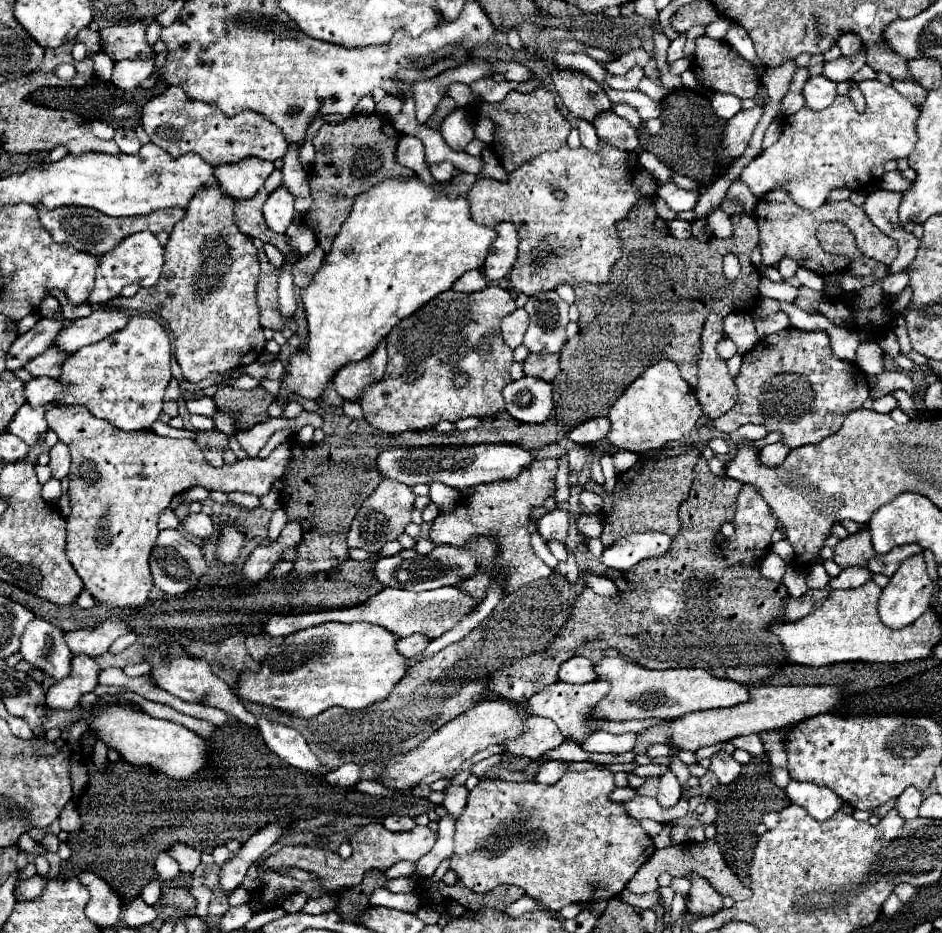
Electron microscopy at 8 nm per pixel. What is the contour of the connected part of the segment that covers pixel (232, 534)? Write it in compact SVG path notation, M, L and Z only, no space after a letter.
M224 526L214 556L222 566L234 566L236 560L240 558L240 550L244 548L244 544L246 538L234 526Z

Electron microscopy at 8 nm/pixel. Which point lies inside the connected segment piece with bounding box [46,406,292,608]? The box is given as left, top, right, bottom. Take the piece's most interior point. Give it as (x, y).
(119, 481)

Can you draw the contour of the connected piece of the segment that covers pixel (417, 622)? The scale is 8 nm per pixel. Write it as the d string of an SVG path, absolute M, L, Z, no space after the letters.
M454 586L436 588L436 590L430 590L430 592L408 592L408 590L400 590L400 588L384 588L382 592L368 598L366 602L350 606L350 608L302 612L302 614L288 614L288 616L272 614L266 622L266 632L270 636L290 636L298 630L312 628L312 626L318 626L318 624L324 624L324 622L346 622L346 624L350 624L350 622L370 622L370 624L384 626L386 630L396 634L396 638L406 638L406 636L412 636L412 634L424 634L426 638L434 640L434 638L442 636L444 632L448 632L450 628L454 628L476 606L478 604L466 592L462 592Z

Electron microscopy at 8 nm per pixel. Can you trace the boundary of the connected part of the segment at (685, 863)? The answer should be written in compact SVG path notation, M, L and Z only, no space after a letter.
M704 840L704 842L684 842L684 844L678 844L678 846L670 846L670 848L664 848L664 850L656 850L652 854L652 858L640 866L640 870L634 874L634 878L626 884L626 888L634 894L646 894L646 892L654 892L654 884L656 884L656 878L662 874L662 872L668 872L672 876L684 876L684 878L690 878L692 874L700 876L700 878L706 878L712 888L716 892L720 892L722 896L730 896L734 900L748 900L752 896L752 890L746 888L734 874L732 870L728 870L724 858L722 858L722 852L718 848L718 844L714 840Z

